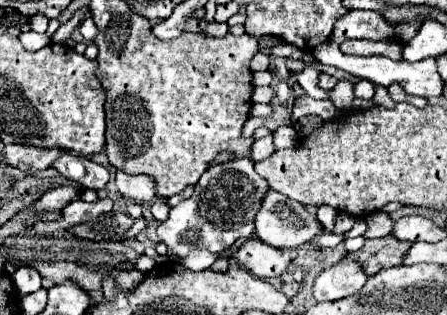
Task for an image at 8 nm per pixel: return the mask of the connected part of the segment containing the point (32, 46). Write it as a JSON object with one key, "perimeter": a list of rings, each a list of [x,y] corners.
{"perimeter":[[[28,31],[28,33],[20,33],[20,41],[24,45],[24,49],[28,51],[38,51],[40,47],[50,43],[50,37],[46,33],[36,33],[36,31]]]}

